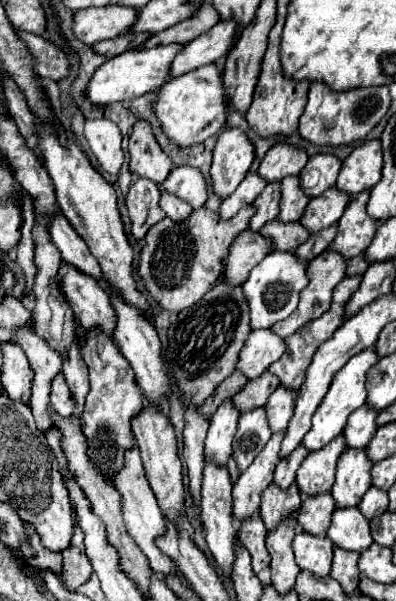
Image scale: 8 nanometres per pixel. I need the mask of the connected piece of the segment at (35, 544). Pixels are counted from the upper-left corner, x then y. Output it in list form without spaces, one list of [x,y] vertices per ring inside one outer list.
[[[27,526],[27,544],[23,544],[23,548],[19,548],[19,550],[33,568],[39,568],[43,572],[51,570],[55,574],[61,572],[61,562],[63,562],[61,554],[45,548],[43,542],[39,540],[39,534],[35,532],[35,528]]]

